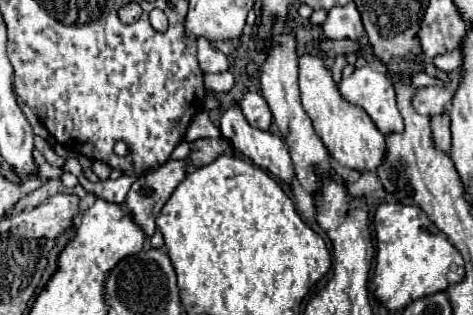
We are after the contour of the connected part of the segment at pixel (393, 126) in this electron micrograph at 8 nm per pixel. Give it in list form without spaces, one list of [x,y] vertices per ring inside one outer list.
[[[370,65],[354,69],[350,77],[340,81],[340,93],[346,101],[360,105],[380,133],[386,135],[390,131],[402,131],[404,125],[396,107],[394,87],[382,71],[376,71]]]

